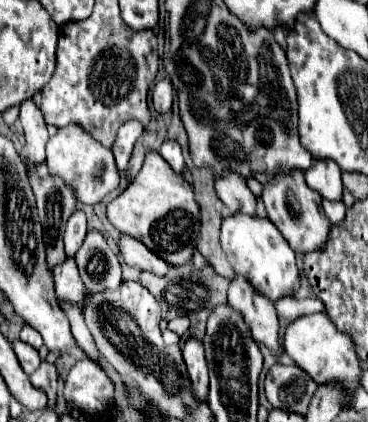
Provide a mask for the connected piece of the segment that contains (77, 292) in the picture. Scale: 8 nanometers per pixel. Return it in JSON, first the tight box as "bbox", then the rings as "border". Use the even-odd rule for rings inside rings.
{"bbox":[53,260,85,304],"border":[[[63,260],[63,264],[57,264],[55,270],[53,270],[53,276],[55,276],[55,292],[57,292],[57,298],[63,298],[63,300],[71,300],[75,304],[83,304],[85,300],[85,286],[79,278],[79,272],[77,272],[77,264],[75,260]]]}

